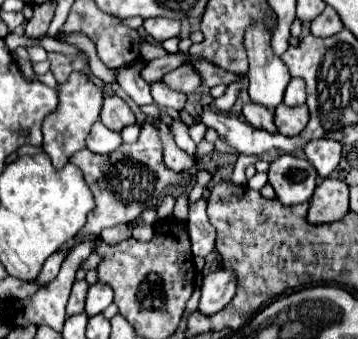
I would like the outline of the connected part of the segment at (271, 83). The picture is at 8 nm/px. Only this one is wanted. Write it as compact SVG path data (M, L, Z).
M255 24L245 32L245 48L249 54L249 98L265 108L275 108L283 102L283 92L289 84L285 64L271 50L271 34L263 24Z

